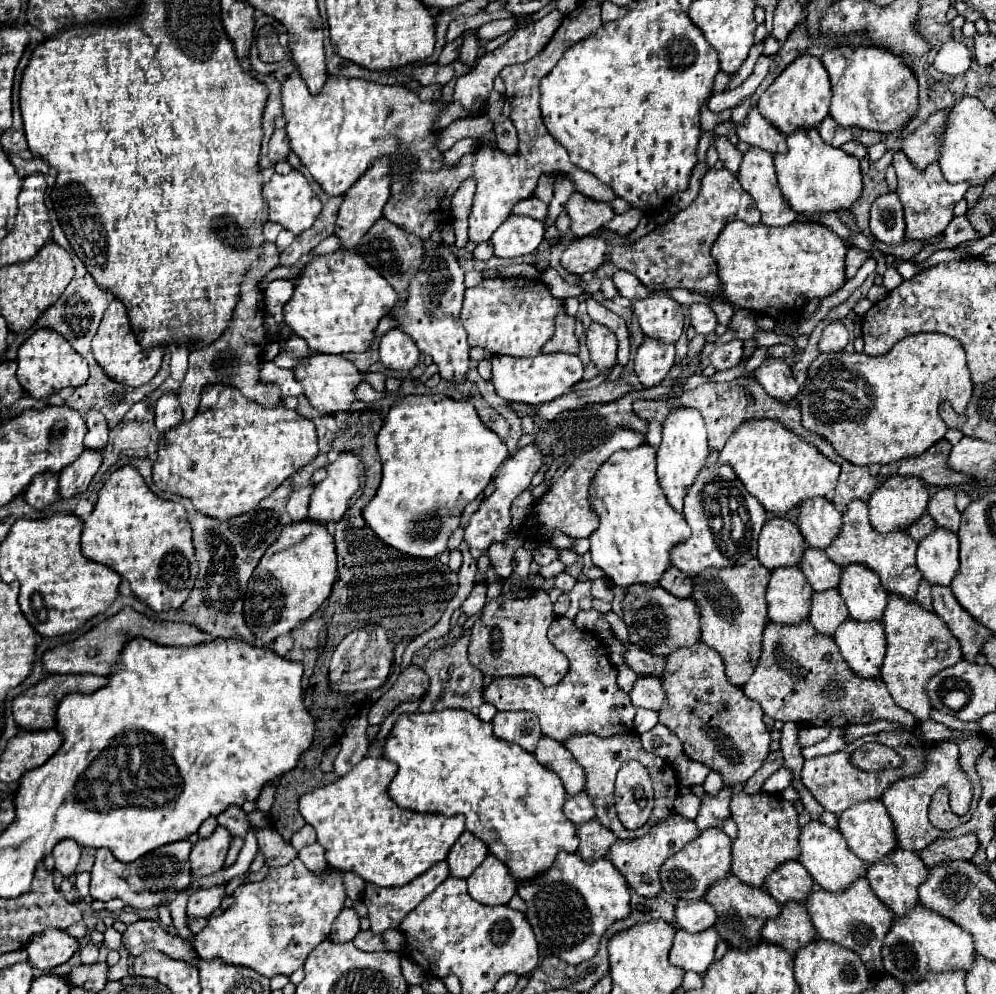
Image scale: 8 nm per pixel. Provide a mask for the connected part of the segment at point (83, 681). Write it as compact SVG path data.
M49 674L29 690L21 692L13 702L11 702L11 712L19 728L23 730L47 730L55 726L55 708L57 702L71 692L81 692L81 694L91 694L99 690L105 684L105 676L95 676L95 674Z

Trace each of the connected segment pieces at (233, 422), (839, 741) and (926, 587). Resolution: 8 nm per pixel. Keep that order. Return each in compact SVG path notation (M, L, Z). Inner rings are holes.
M207 386L201 392L201 404L197 414L189 422L167 430L157 448L157 460L153 464L153 482L167 492L185 496L193 502L195 510L213 516L217 520L229 520L245 514L269 496L285 478L295 474L301 466L317 456L315 426L295 410L277 404L275 408L263 408L261 404L245 398L233 386Z
M831 728L831 734L817 742L815 746L807 746L803 748L803 756L805 758L815 758L815 756L823 756L823 754L831 754L831 752L839 752L845 746L849 746L847 738L845 738L845 728Z
M921 578L921 582L919 582L917 602L919 602L921 606L925 606L927 610L931 610L931 584L925 582L925 578Z

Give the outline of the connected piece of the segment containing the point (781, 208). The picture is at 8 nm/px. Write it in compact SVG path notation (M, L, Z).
M751 146L743 154L741 168L737 172L737 178L741 186L751 194L755 200L761 222L767 226L785 226L797 220L797 212L789 208L785 196L781 194L775 178L775 166L773 166L773 154Z

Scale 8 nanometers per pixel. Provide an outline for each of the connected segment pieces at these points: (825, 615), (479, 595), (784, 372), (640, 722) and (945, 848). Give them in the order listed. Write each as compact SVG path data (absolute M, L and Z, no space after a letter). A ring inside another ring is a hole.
M825 590L825 592L813 592L811 596L811 612L809 622L819 630L821 634L833 636L833 630L849 616L847 606L839 594L839 590Z
M477 582L475 586L473 586L473 590L471 590L471 594L465 598L465 602L461 604L461 612L463 614L467 614L467 616L473 616L473 614L477 614L481 608L483 608L483 604L485 604L485 598L487 598L487 582Z
M767 358L755 372L755 380L769 392L769 396L779 400L793 400L799 386L793 378L791 366L783 358Z
M637 708L635 720L633 720L633 726L635 726L635 732L637 732L637 734L641 734L641 732L645 732L645 730L651 730L655 724L659 724L655 710Z
M965 834L959 838L939 838L931 842L927 848L919 852L919 858L927 864L933 866L941 860L971 860L979 848L977 836Z

